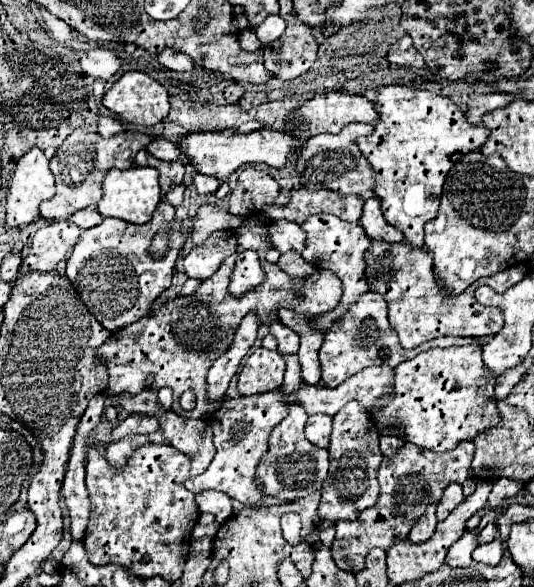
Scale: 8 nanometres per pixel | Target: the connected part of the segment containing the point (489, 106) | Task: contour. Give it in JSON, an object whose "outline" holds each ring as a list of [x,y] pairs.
{"outline":[[[489,92],[489,94],[483,94],[483,96],[477,96],[473,100],[467,102],[469,110],[465,112],[469,124],[475,124],[479,126],[481,124],[481,118],[483,114],[491,112],[491,110],[497,110],[497,108],[503,108],[507,106],[515,96],[513,94],[501,94],[501,92]]]}

